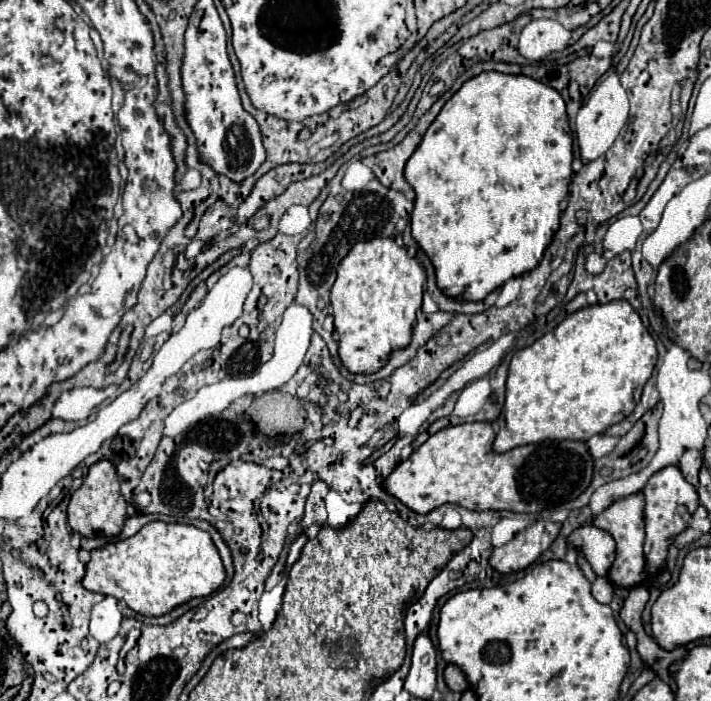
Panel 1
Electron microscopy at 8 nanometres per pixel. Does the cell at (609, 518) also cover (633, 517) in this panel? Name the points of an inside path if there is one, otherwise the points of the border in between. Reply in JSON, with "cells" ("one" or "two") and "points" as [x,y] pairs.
{"cells":"one","points":[[621,517]]}

